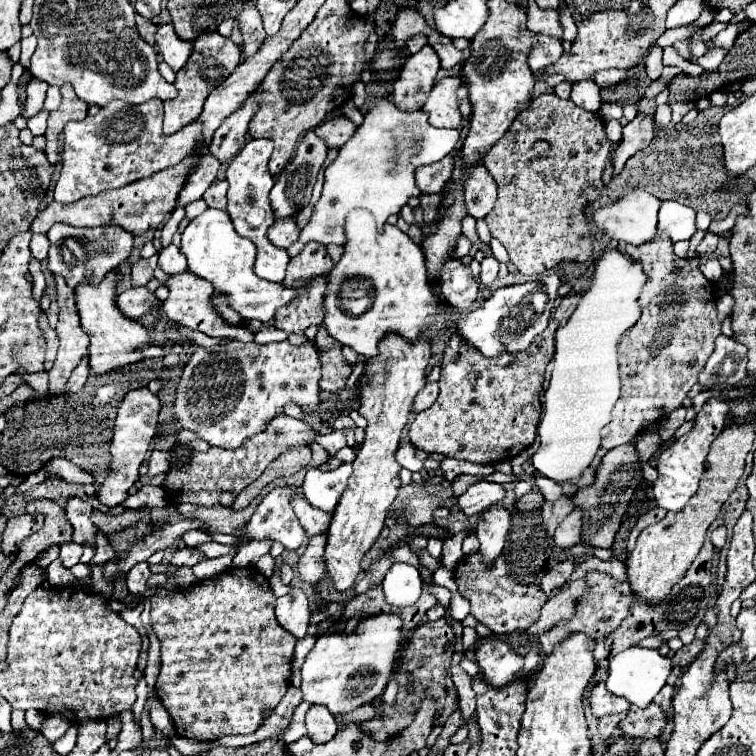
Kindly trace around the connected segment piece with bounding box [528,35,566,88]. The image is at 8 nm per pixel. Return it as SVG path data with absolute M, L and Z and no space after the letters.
M546 35L538 37L536 45L532 45L530 55L528 55L528 65L537 80L544 81L552 88L566 80L560 74L545 74L546 65L556 63L560 55L562 55L562 41L560 39L546 37Z

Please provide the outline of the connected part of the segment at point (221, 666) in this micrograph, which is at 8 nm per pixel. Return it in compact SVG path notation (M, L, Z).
M230 567L176 595L152 597L150 623L162 643L156 695L166 707L178 737L206 741L224 735L254 733L262 725L264 713L274 711L280 703L290 685L296 637L278 625L274 603L276 595L270 583L256 567Z

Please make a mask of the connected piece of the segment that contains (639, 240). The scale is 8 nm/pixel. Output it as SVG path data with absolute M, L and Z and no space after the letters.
M644 189L626 191L616 203L594 213L594 223L608 233L610 239L642 245L656 235L656 213L660 201Z

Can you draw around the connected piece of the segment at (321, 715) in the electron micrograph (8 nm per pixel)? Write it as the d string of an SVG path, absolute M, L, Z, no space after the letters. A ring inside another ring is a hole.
M312 705L306 717L306 729L308 737L316 743L328 743L338 731L332 713L322 705Z

